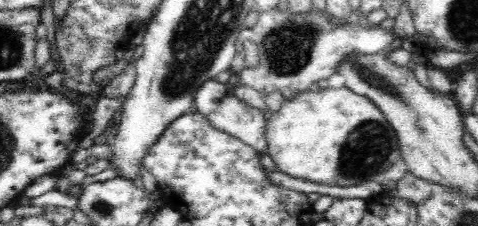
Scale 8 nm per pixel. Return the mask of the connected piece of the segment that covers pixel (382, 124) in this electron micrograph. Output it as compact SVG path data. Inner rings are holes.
M345 86L338 89L327 87L317 92L307 90L307 92L299 92L297 96L293 96L291 99L285 99L282 108L278 112L272 113L271 118L267 120L264 135L268 144L268 155L274 160L277 166L277 172L283 172L283 174L287 174L287 176L291 176L291 178L303 178L303 180L315 182L315 184L353 186L361 184L361 182L369 182L369 180L373 180L375 174L381 174L381 172L385 172L390 166L395 167L401 163L401 153L396 132L391 128L391 125L385 121L383 112L379 111L379 108L375 107L375 104L373 104L371 100L351 92L351 90Z

